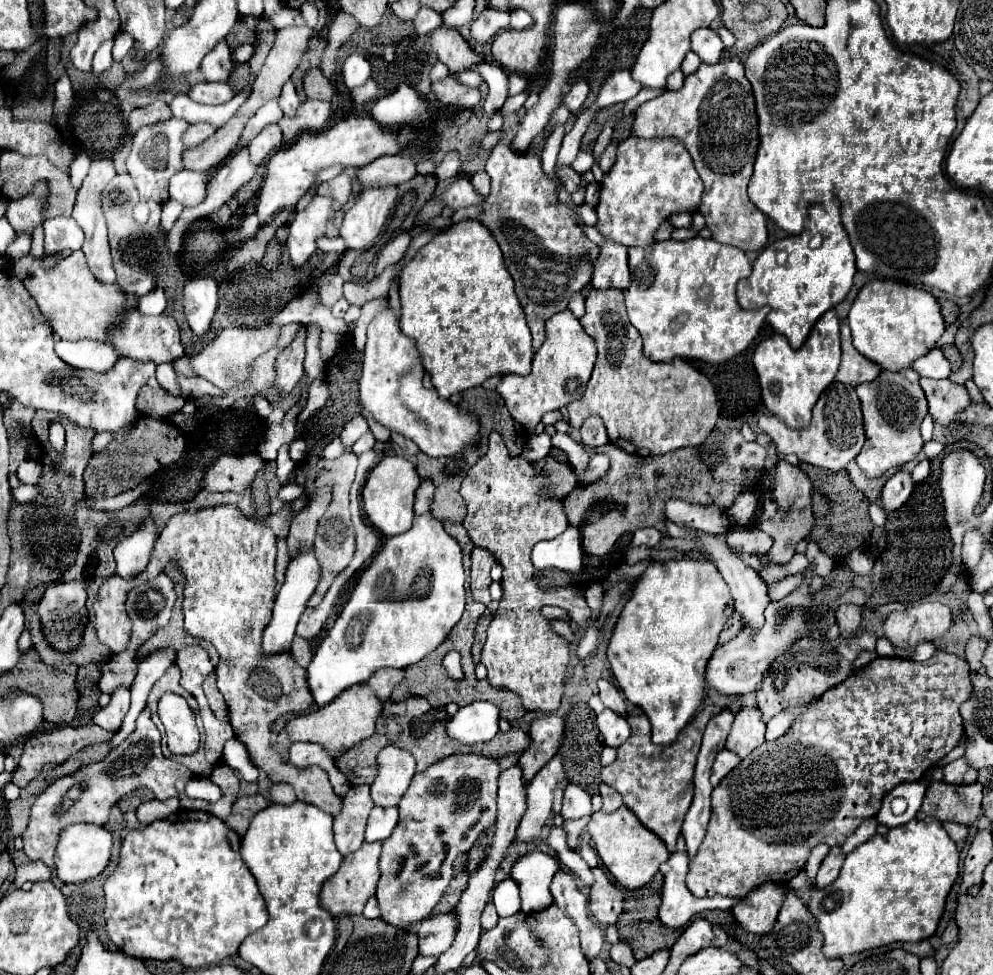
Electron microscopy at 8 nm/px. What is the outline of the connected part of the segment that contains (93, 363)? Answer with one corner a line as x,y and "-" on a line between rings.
57,342
55,352
69,366
93,372
107,372
121,358
115,348
79,348
75,342

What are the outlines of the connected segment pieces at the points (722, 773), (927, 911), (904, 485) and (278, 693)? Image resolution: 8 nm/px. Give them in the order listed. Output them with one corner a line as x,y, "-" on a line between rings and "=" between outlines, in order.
721,750
711,768
711,784
717,786
721,782
721,778
725,778
739,762
741,762
741,758
737,754
733,754
729,750
=
913,818
903,826
891,828
887,836
875,834
871,840
849,852
839,878
831,886
823,890
815,888
813,884
809,884
805,872
799,872
789,882
789,886
813,890
809,910
819,920
819,930
825,936
823,954
827,958
841,958
863,950
889,946
895,942
921,942
931,938
937,932
947,896
957,876
959,876
959,850
955,842
949,838
949,834
943,830
941,822
937,822
937,818
925,818
925,820
=
897,472
895,476
891,476
881,492
881,502
885,506
887,512
893,512
897,508
901,508
909,496
913,492
913,480
909,472
=
207,506
175,514
167,522
147,570
137,578
155,578
161,562
175,562
181,568
185,574
185,632
209,640
217,648
217,686
225,698
235,736
247,746
251,762
265,770
273,784
285,782
295,786
297,800
335,816
341,810
341,798
333,792
325,770
319,766
283,766
283,760
269,744
269,726
279,716
303,712
313,704
305,682
305,668
293,660
291,652
265,654
261,650
261,636
275,602
275,556
277,538
271,528
243,516
237,506

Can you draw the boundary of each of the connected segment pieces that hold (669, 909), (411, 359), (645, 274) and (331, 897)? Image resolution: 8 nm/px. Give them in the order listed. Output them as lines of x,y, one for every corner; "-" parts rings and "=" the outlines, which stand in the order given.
679,838
677,840
677,850
675,854
671,854
671,858
661,864
659,872
663,874
663,890
661,890
661,906
659,906
659,920
669,926
669,928
685,928
691,918
703,910
731,910
741,898
725,898
725,896
713,896
713,898
697,898
693,896
687,886
685,886
685,874
687,874
687,864
689,864
689,856
685,850
685,840
=
387,304
367,328
367,348
363,358
363,376
359,380
361,402
365,410
387,430
413,440
427,456
453,456
467,446
479,444
479,420
475,414
441,400
437,390
423,386
423,364
415,342
401,334
399,316
=
693,236
685,242
665,240
653,242
653,246
647,248
629,248
629,270
631,286
625,290
629,320
643,338
643,354
653,362
671,358
701,360
707,364
727,362
749,348
769,314
769,306
761,310
743,310
739,306
735,286
751,274
751,262
743,250
715,240
=
363,842
363,846
345,856
343,858
343,864
339,868
339,872
335,876
331,876
323,888
321,888
321,906
325,910
329,910
333,916
341,916
341,914
361,914
363,912
363,906
367,904
367,900
375,894
377,890
377,882
379,882
379,876
381,876
381,870
379,870
379,856
381,856
381,844
383,842

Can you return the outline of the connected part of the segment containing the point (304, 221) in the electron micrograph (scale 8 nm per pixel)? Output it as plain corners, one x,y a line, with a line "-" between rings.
315,196
313,202
295,214
295,220
289,226
287,248
291,266
303,270
309,258
317,250
317,238
325,236
325,226
333,212
333,200
327,196

